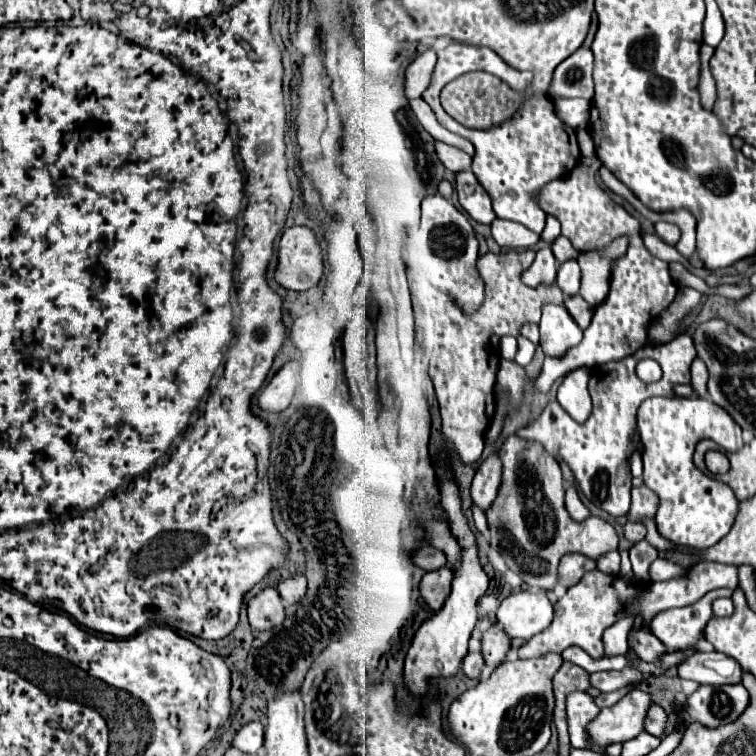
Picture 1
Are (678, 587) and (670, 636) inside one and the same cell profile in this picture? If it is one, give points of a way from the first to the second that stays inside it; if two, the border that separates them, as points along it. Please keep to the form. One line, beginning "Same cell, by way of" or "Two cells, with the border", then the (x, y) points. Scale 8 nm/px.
Two cells, with the border (647, 628), (648, 623), (663, 610), (693, 605), (695, 602), (700, 601), (701, 598), (704, 598), (705, 594), (708, 594), (711, 590), (716, 590)

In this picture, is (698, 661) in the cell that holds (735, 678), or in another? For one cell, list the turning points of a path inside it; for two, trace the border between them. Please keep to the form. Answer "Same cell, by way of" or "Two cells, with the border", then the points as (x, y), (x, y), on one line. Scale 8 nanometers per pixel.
Same cell, by way of (724, 679), (702, 672)

